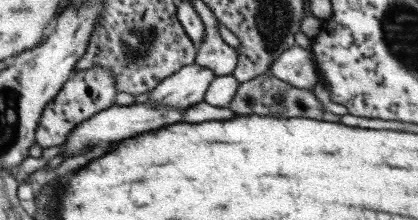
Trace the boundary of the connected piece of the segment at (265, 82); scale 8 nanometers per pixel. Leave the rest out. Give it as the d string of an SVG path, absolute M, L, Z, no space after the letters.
M263 74L254 79L242 82L237 86L235 95L227 103L227 109L234 111L239 116L244 115L262 115L276 118L306 117L307 119L316 119L325 121L325 110L321 103L317 101L313 92L308 89L299 89L297 86L291 86L270 74Z

